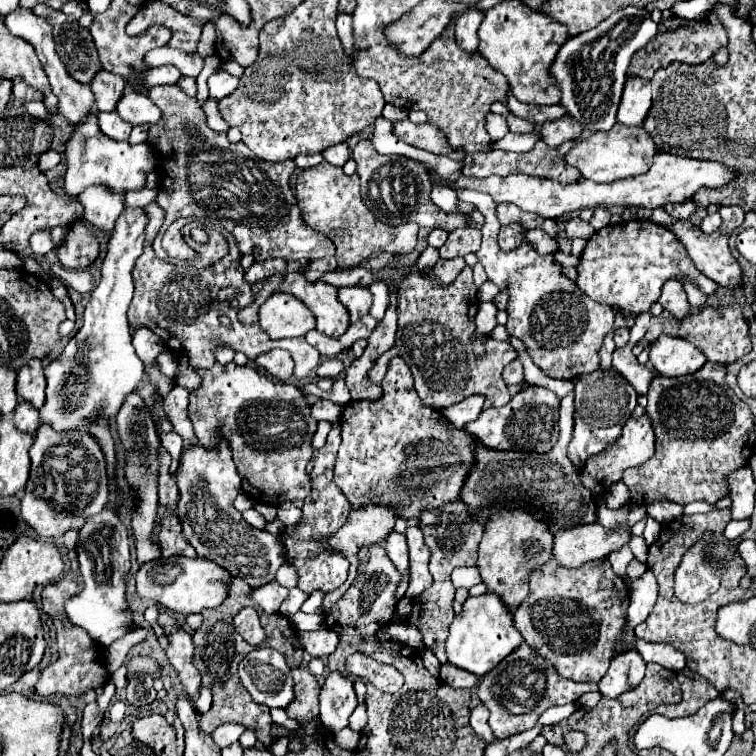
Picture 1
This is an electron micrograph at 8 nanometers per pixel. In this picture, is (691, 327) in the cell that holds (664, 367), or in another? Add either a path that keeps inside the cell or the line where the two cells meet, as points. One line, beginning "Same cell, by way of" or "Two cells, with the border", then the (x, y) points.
Two cells, with the border (650, 343), (656, 341), (662, 334), (674, 335), (675, 337), (687, 340), (697, 349), (700, 349), (701, 353), (707, 358), (707, 361)

